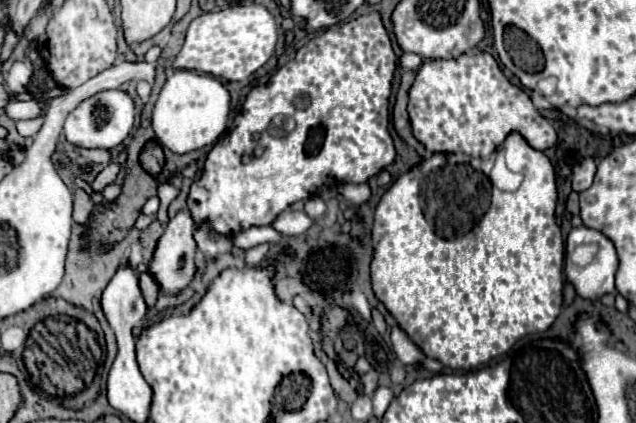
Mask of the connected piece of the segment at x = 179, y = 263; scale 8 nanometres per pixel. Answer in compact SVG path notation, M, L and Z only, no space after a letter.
M187 209L179 211L169 223L163 233L163 237L157 243L153 263L149 265L149 273L153 273L155 281L161 285L161 289L167 289L169 293L179 293L183 287L189 285L189 281L195 275L195 241L191 239L195 231L195 221Z

